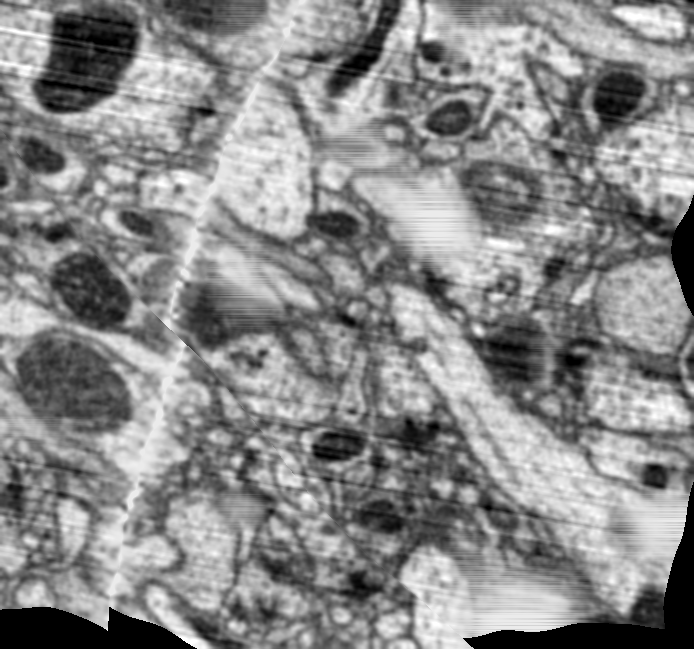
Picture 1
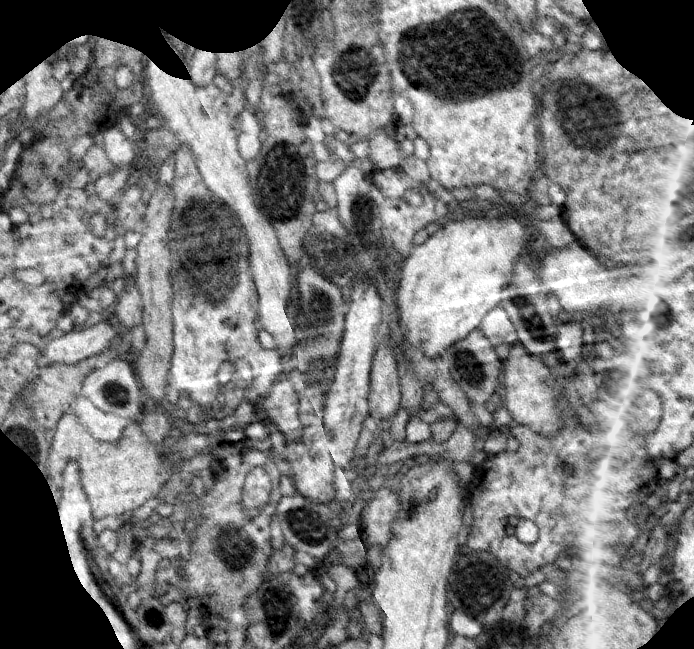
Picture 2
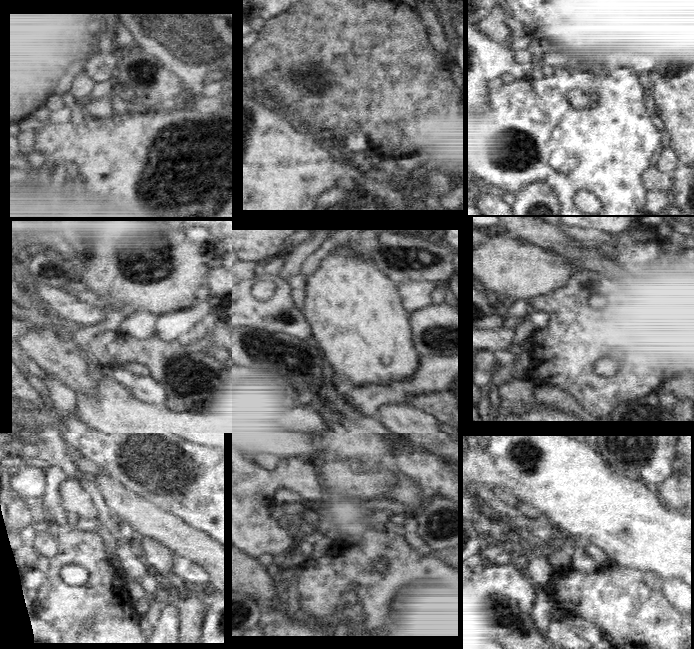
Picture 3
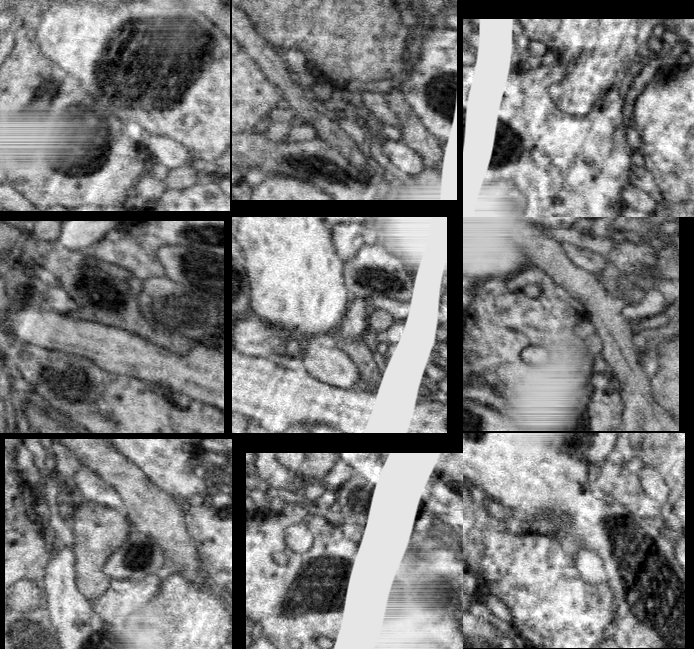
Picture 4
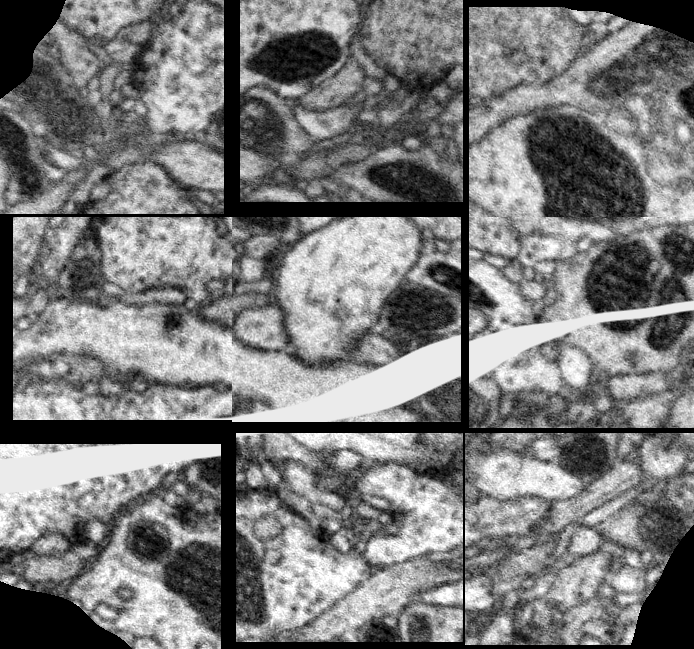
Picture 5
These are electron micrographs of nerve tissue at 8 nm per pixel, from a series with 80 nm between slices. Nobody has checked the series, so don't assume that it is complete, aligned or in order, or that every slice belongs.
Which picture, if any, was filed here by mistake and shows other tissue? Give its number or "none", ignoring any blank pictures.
none

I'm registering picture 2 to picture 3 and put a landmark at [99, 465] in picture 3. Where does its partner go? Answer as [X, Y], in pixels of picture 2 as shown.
[173, 198]

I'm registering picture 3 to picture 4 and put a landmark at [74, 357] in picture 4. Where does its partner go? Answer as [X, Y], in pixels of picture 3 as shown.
[156, 437]

